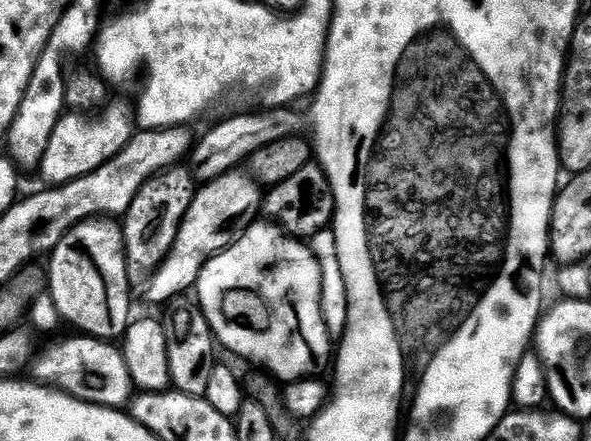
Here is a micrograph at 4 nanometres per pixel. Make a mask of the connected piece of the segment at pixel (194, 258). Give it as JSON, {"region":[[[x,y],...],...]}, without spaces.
{"region":[[[232,170],[228,173],[222,174],[208,183],[204,183],[193,197],[192,204],[188,208],[188,212],[181,221],[179,232],[176,236],[176,241],[173,244],[171,251],[169,251],[164,262],[152,273],[146,285],[145,298],[147,301],[158,304],[158,306],[168,303],[170,300],[182,295],[187,288],[192,289],[205,267],[206,261],[210,256],[215,256],[222,249],[229,246],[230,237],[219,236],[219,232],[225,229],[231,222],[239,219],[245,215],[251,208],[260,205],[259,188],[252,179],[244,173],[239,174],[239,171]]]}

